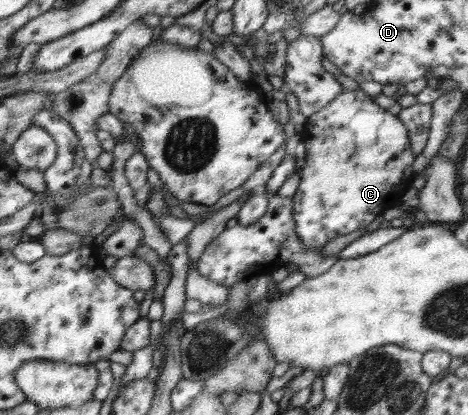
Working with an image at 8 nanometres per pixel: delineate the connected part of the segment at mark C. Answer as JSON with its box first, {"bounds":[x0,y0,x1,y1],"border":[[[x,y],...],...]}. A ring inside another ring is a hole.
{"bounds":[294,89,414,247],"border":[[[361,89],[343,90],[323,109],[306,118],[305,165],[300,173],[299,186],[294,194],[294,218],[299,239],[305,247],[323,247],[341,234],[349,234],[359,228],[373,227],[382,213],[401,204],[405,190],[411,188],[414,155],[409,148],[409,134],[397,116],[381,112],[381,108]]]}

